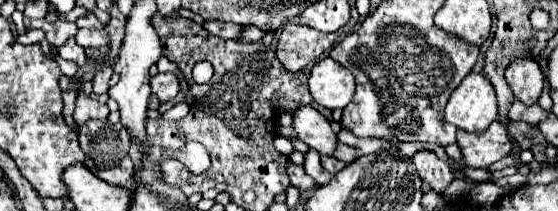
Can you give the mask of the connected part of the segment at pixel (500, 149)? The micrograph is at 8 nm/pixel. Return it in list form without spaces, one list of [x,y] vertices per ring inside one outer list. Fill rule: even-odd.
[[[493,121],[483,133],[457,131],[457,145],[461,147],[463,163],[473,169],[489,167],[491,163],[507,157],[513,149],[513,143],[499,121]]]

